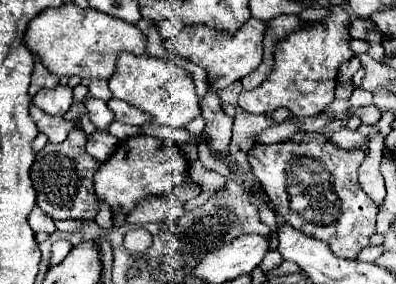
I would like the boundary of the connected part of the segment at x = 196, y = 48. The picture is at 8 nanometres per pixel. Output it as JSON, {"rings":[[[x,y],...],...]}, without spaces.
{"rings":[[[251,17],[235,33],[217,31],[207,25],[187,25],[177,37],[165,41],[165,47],[167,51],[201,65],[207,71],[207,77],[213,83],[213,87],[225,89],[233,81],[243,79],[245,75],[253,73],[259,67],[259,63],[263,61],[263,37],[265,37],[265,23]]]}

